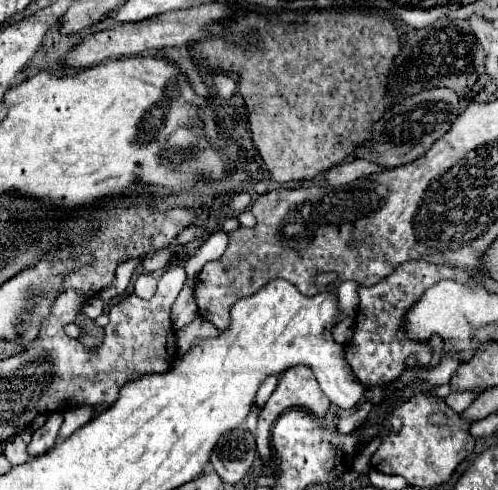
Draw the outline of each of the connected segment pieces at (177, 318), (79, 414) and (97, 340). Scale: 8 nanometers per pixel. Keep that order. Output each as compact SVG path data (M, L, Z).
M185 284L173 304L171 310L171 322L175 328L183 328L189 324L193 318L197 318L197 304L195 304L195 290L193 286Z
M77 406L65 412L65 420L63 426L59 430L59 438L69 438L77 428L81 428L83 424L87 424L93 416L93 408L91 406Z
M83 312L75 318L75 324L79 326L79 330L81 330L81 342L83 342L83 346L87 346L87 348L97 348L101 342L103 342L103 336L105 336L105 332L103 332L103 328L101 326L97 326L91 318L87 318Z

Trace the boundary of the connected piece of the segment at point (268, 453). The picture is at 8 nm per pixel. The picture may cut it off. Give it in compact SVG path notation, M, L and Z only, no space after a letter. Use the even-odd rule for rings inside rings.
M303 364L289 368L283 378L279 378L279 384L275 388L275 392L271 394L271 398L267 400L263 412L259 414L259 420L257 420L257 451L264 463L270 463L273 461L273 449L271 448L271 428L273 428L273 422L287 410L291 408L303 408L315 416L325 416L325 412L329 410L331 402L329 398L325 398L325 394L321 392L317 380L313 378L313 370L309 370L309 367Z

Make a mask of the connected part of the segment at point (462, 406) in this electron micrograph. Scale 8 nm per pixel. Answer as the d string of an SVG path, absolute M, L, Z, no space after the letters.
M451 392L447 398L445 398L445 402L453 408L453 410L457 410L457 412L463 412L463 410L467 410L469 408L469 404L477 398L477 394L481 394L481 392Z

